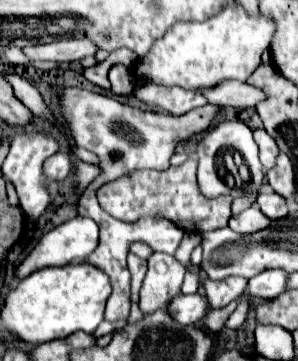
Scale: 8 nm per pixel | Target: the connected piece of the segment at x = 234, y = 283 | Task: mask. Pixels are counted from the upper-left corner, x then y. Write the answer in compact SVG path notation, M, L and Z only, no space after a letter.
M228 276L224 280L206 280L206 298L212 304L212 308L222 308L232 300L238 300L244 294L246 284L248 280L240 276Z

